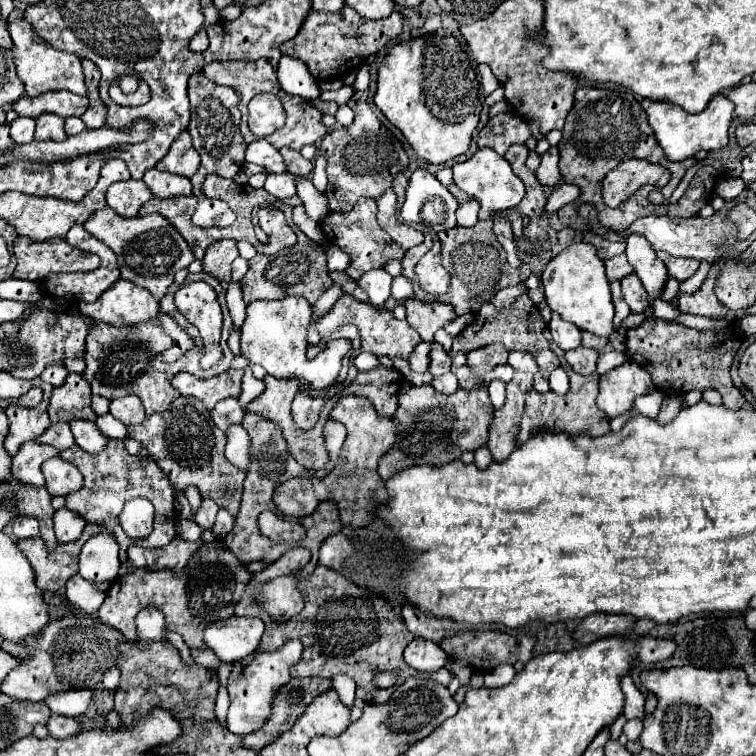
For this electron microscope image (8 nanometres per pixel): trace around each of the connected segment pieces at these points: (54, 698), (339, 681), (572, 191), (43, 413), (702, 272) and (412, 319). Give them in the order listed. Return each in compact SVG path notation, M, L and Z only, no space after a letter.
M67 690L67 692L47 696L45 702L51 708L51 712L55 712L55 714L79 716L89 708L91 698L93 698L91 690Z
M335 676L333 678L333 684L335 684L335 692L339 694L341 702L349 708L353 708L353 700L355 700L355 682L349 678L349 676Z
M559 184L555 186L549 196L547 196L547 204L545 204L545 210L549 210L549 214L555 214L559 208L563 208L565 204L577 200L579 196L579 188L573 186L573 184Z
M43 382L43 402L37 404L35 408L21 408L21 406L9 406L5 410L7 418L9 418L9 434L5 438L5 448L11 456L17 454L17 450L21 448L23 442L27 440L35 440L39 438L47 426L51 424L51 420L47 418L47 404L49 404L49 396L51 396L51 386L47 386Z
M703 262L701 266L699 266L699 270L687 280L687 282L681 282L681 286L679 286L679 294L683 294L683 292L695 292L695 290L699 290L699 286L703 284L703 280L707 278L707 272L709 272L709 264L707 262Z
M407 300L407 322L419 332L423 342L433 342L435 330L453 322L457 316L447 304L427 304L421 300Z

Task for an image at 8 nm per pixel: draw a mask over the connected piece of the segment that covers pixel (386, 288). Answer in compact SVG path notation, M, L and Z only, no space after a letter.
M375 268L359 278L359 286L369 294L369 302L373 306L383 306L391 294L391 280L391 274L387 274L383 268Z

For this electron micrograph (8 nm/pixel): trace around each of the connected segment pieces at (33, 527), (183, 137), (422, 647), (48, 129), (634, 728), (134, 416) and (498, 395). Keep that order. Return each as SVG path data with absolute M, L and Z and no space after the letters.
M17 516L13 520L13 532L17 538L33 538L39 536L39 522L31 516Z
M181 132L177 140L171 144L167 156L157 162L157 170L165 170L171 174L179 174L185 178L191 178L199 168L199 152L191 144L189 132Z
M421 638L405 648L405 662L419 672L437 672L445 666L447 654L437 644Z
M41 114L35 118L35 140L63 140L67 138L65 134L65 124L63 118L55 114Z
M633 719L627 721L623 727L623 733L627 736L628 740L637 740L643 730L643 721L639 719Z
M123 396L117 400L111 400L109 404L109 414L115 416L117 420L121 420L123 424L139 424L145 420L145 410L143 404L139 402L139 398L135 396Z
M491 380L489 382L489 396L493 408L501 408L505 402L505 384L501 380Z

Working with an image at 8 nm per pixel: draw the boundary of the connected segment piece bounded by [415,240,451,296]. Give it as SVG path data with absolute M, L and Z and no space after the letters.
M433 240L433 248L417 262L415 272L419 276L419 284L425 292L437 296L437 294L445 294L449 290L451 278L449 278L449 272L441 266L441 246L437 240Z

